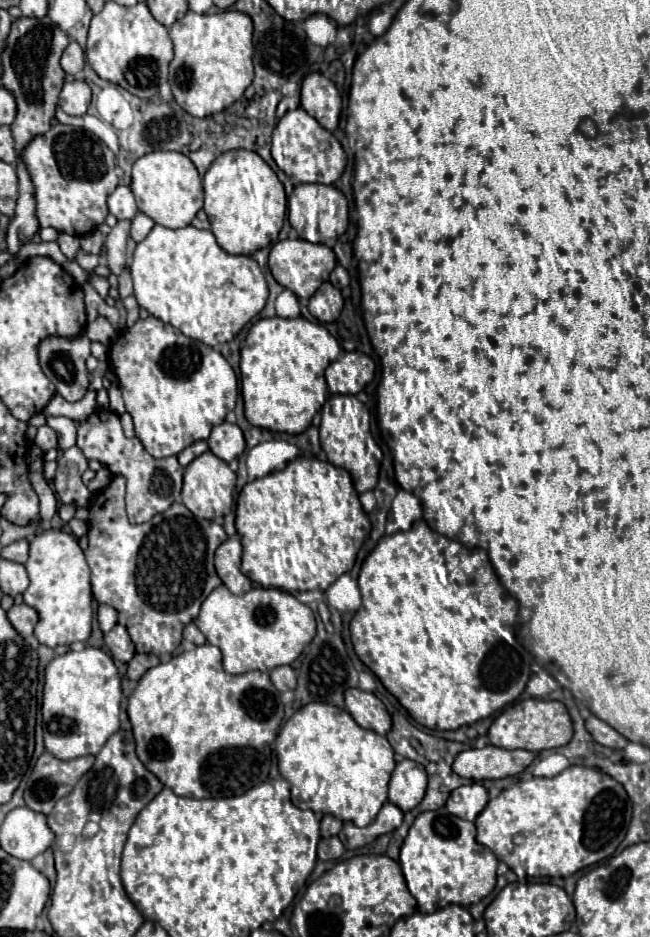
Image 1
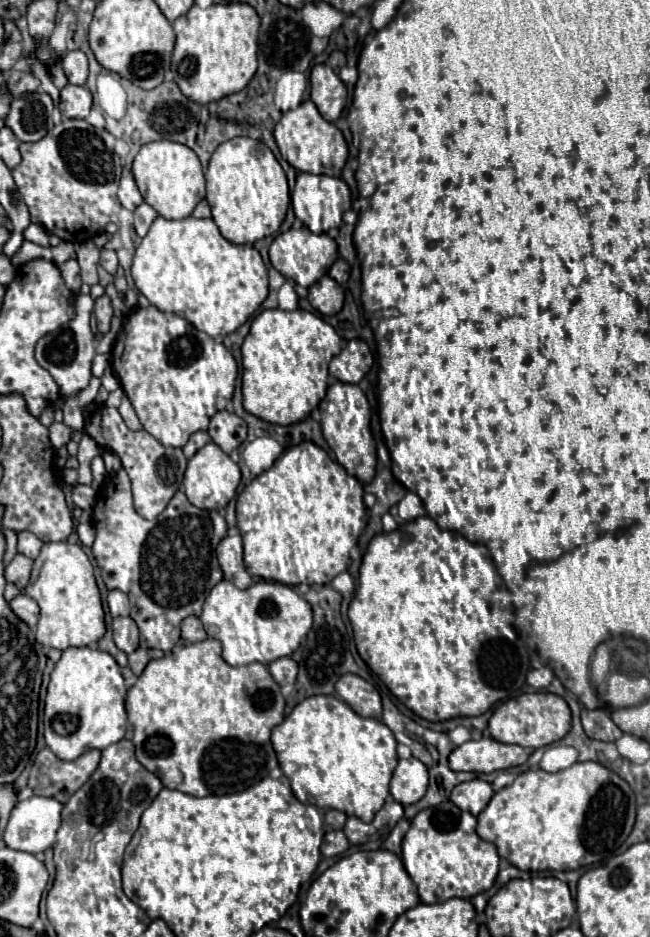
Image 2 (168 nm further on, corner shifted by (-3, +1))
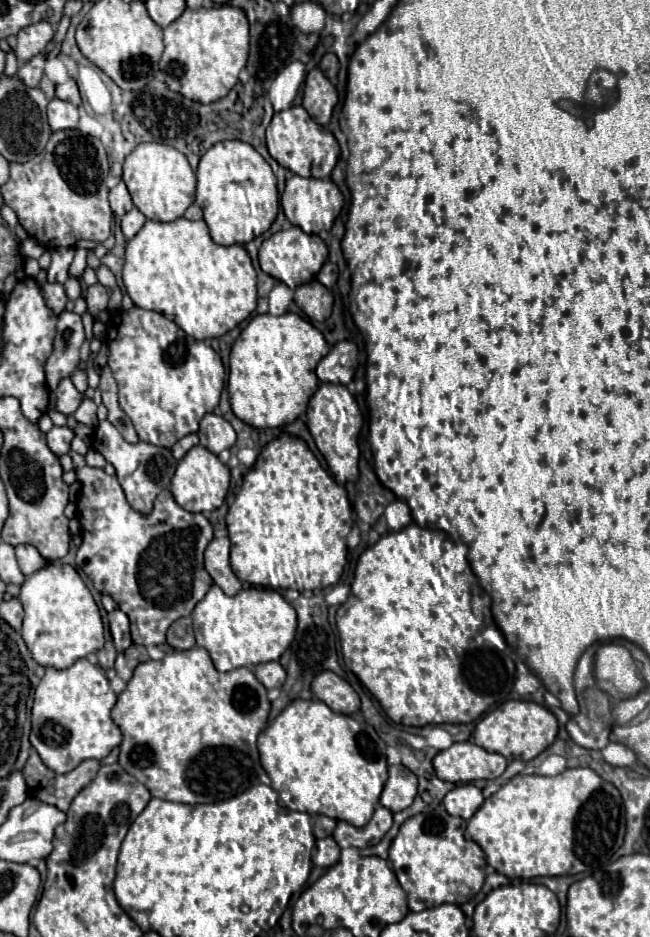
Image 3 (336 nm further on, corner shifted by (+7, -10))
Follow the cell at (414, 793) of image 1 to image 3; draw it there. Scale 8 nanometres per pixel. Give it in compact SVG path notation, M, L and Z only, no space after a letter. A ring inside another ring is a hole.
M390 766L388 768L388 780L384 784L380 804L386 806L390 812L400 812L408 808L414 802L418 780L414 772L410 772L406 766Z

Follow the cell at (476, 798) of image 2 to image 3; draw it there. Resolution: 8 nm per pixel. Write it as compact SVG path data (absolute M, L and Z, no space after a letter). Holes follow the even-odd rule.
M460 784L460 786L454 786L444 796L442 802L444 802L448 814L470 820L470 816L482 806L484 796L482 796L480 788L476 788L474 784Z

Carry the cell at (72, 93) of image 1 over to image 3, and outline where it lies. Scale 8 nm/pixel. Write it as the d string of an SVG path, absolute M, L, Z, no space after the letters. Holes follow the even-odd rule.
M54 98L48 104L48 122L54 132L76 128L78 126L78 108L70 102Z

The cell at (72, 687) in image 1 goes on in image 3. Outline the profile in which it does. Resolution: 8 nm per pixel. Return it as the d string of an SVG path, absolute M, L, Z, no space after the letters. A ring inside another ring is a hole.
M80 658L66 670L48 668L34 690L30 732L30 742L42 762L50 770L64 774L74 770L82 760L106 758L110 750L122 742L122 732L110 718L114 704L116 694L110 690L104 670L86 658Z

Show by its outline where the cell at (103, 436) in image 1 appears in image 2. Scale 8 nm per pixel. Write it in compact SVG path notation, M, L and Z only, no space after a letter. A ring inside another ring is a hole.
M106 405L96 407L96 411L86 421L86 427L82 433L90 435L102 449L112 451L120 457L122 467L126 469L126 473L130 475L130 481L132 481L134 509L144 519L156 519L166 509L166 505L170 503L174 493L180 489L180 483L184 479L184 471L186 471L188 461L186 461L182 449L160 445L144 429L142 431L130 431L124 425L118 409L112 409Z

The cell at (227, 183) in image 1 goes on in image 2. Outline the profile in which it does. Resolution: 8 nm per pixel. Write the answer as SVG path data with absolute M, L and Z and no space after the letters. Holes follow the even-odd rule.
M236 137L222 143L206 171L206 199L212 207L212 219L230 243L256 243L274 235L288 211L290 191L286 173L262 141Z

